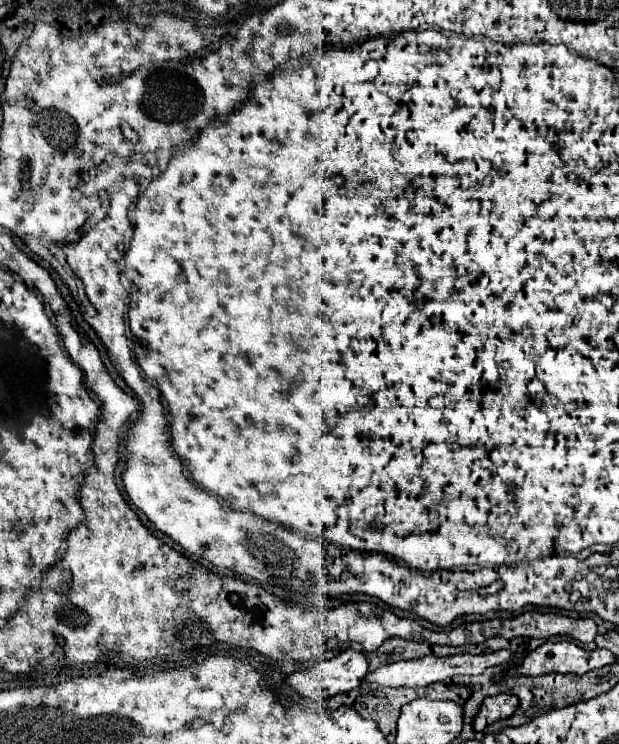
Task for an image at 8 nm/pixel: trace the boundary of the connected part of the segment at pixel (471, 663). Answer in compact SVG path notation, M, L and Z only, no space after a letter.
M498 650L498 652L488 652L488 654L456 654L456 656L446 656L446 658L438 658L438 656L426 656L426 658L418 658L418 660L406 660L406 662L394 662L394 664L386 664L374 672L368 672L362 682L366 684L380 684L380 686L410 686L410 688L422 688L428 686L432 682L440 682L446 680L450 676L456 674L482 674L488 666L500 666L506 664L514 658L514 654L510 650Z

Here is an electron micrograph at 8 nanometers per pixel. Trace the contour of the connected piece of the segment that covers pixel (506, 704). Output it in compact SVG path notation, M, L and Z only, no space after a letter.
M498 694L498 696L490 696L482 702L476 718L474 718L474 726L478 722L486 722L486 724L492 724L492 722L498 722L498 720L504 720L508 716L512 716L518 708L518 698L512 696L512 694Z

